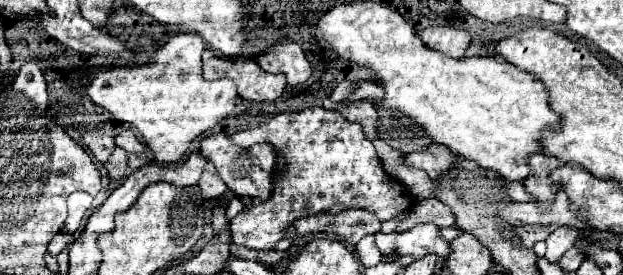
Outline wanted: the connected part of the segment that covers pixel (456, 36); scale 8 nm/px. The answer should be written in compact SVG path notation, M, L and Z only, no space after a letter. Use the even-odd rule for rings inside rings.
M452 26L424 28L420 32L420 38L428 48L438 50L446 56L454 56L454 58L462 58L466 48L470 46L470 40L472 40L472 36L466 30L452 28Z

